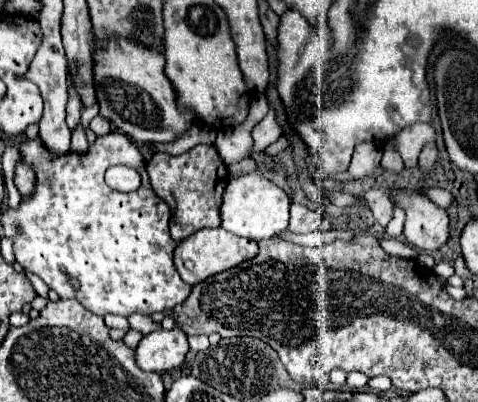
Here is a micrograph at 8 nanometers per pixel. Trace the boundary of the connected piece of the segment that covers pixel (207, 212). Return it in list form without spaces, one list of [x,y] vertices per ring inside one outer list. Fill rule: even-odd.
[[[198,144],[192,150],[170,156],[164,152],[156,152],[148,162],[148,176],[154,192],[166,200],[172,196],[176,200],[174,220],[172,220],[172,238],[176,242],[188,238],[190,234],[198,232],[200,228],[218,228],[220,226],[220,204],[222,194],[228,184],[228,170],[220,160],[214,145]]]

